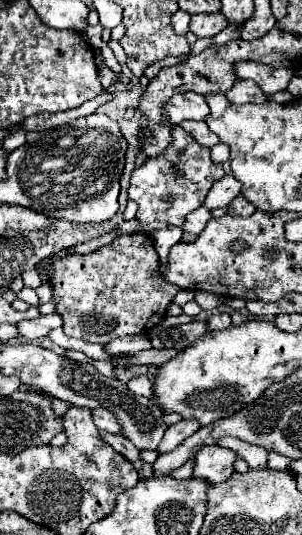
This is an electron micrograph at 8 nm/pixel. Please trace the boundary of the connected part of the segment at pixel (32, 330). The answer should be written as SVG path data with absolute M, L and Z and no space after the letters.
M46 314L46 316L38 316L36 320L24 320L16 324L20 330L20 336L24 338L42 338L46 336L52 328L62 326L62 318L60 314Z

